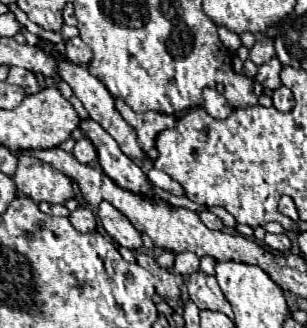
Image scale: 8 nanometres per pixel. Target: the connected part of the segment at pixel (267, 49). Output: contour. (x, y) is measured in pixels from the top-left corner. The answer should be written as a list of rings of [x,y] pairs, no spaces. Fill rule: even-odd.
[[[257,37],[257,43],[253,45],[249,59],[251,59],[255,65],[263,65],[263,63],[267,63],[273,55],[275,55],[273,41],[267,39],[267,37]]]

